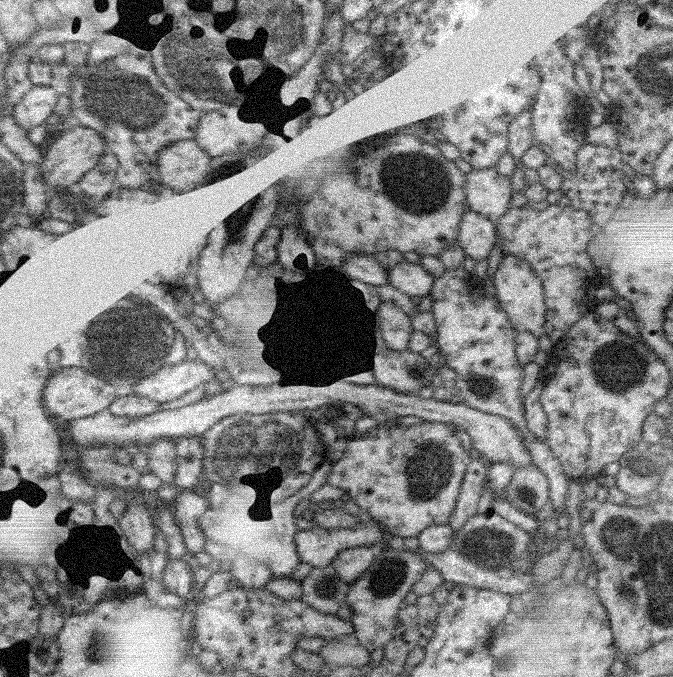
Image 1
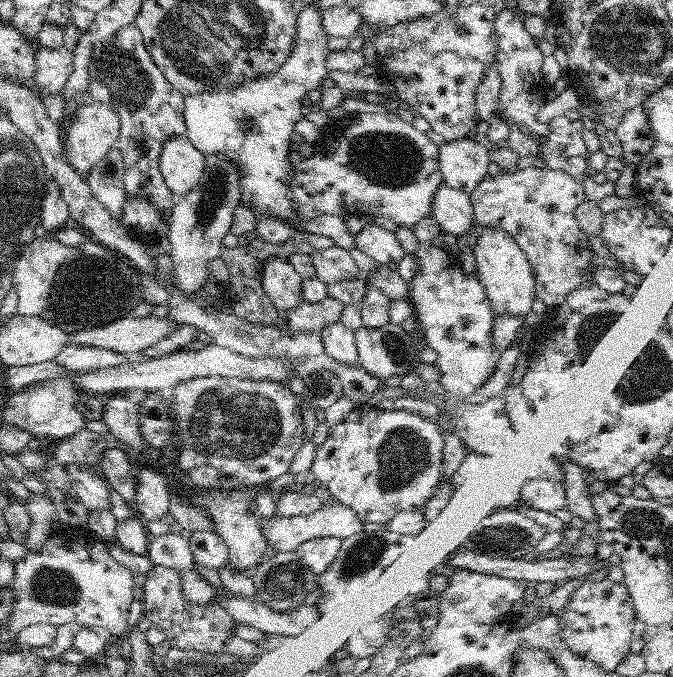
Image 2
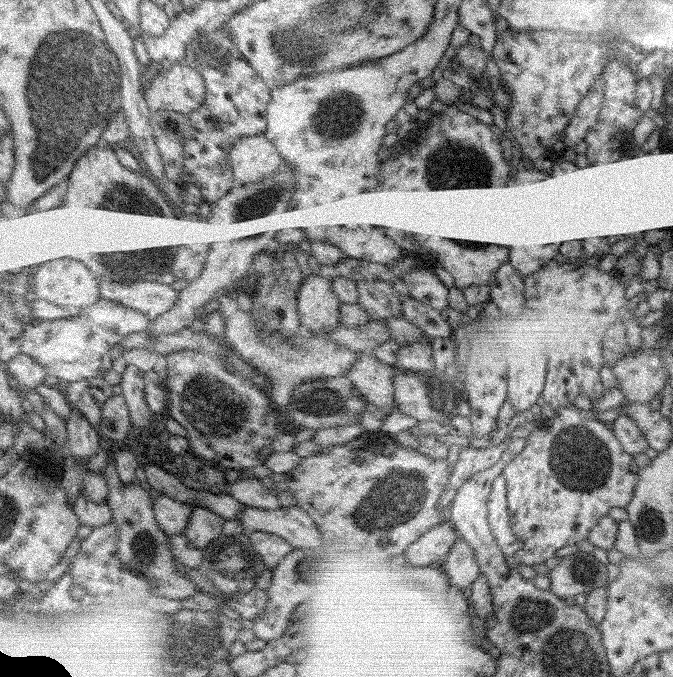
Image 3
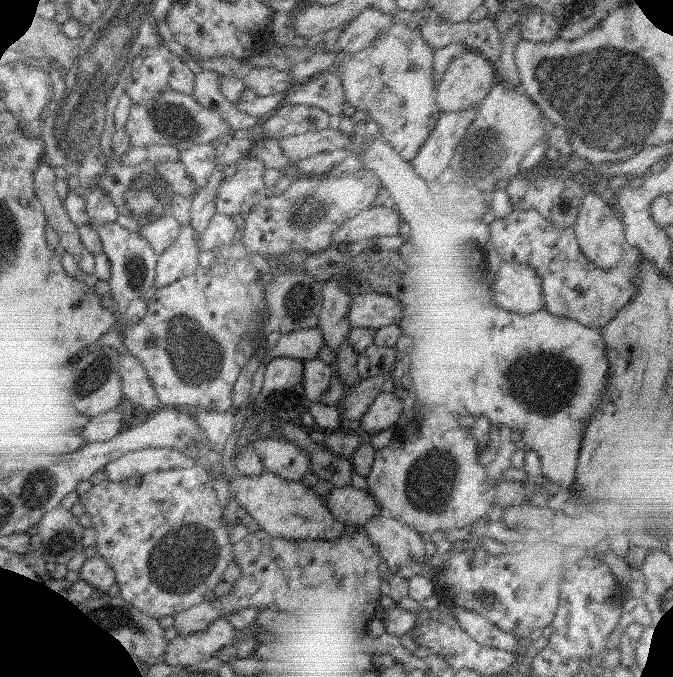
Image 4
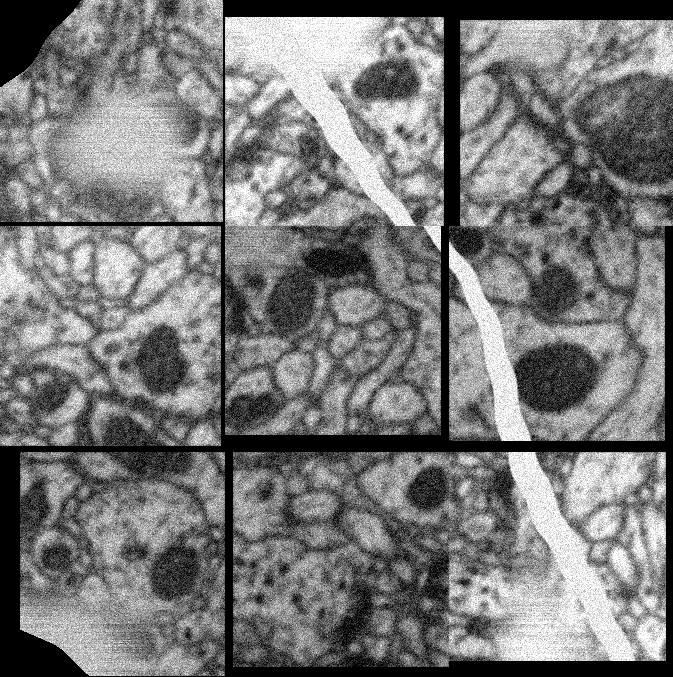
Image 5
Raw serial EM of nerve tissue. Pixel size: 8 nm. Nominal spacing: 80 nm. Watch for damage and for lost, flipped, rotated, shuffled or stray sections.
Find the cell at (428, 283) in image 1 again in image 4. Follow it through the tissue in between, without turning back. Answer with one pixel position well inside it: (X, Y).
(385, 409)

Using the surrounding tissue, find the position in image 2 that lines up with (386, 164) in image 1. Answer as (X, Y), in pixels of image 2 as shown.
(353, 140)

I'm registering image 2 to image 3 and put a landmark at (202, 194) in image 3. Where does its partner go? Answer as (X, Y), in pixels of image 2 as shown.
(151, 228)

